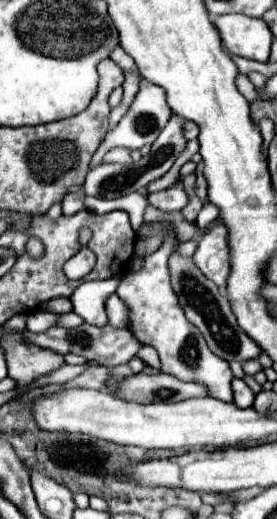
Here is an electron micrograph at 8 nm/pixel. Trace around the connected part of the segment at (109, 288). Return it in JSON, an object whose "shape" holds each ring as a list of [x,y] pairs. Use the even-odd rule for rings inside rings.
{"shape":[[[119,278],[111,280],[95,280],[95,282],[83,282],[71,296],[73,312],[77,312],[87,324],[93,326],[105,326],[107,314],[105,314],[105,300],[117,290]]]}

